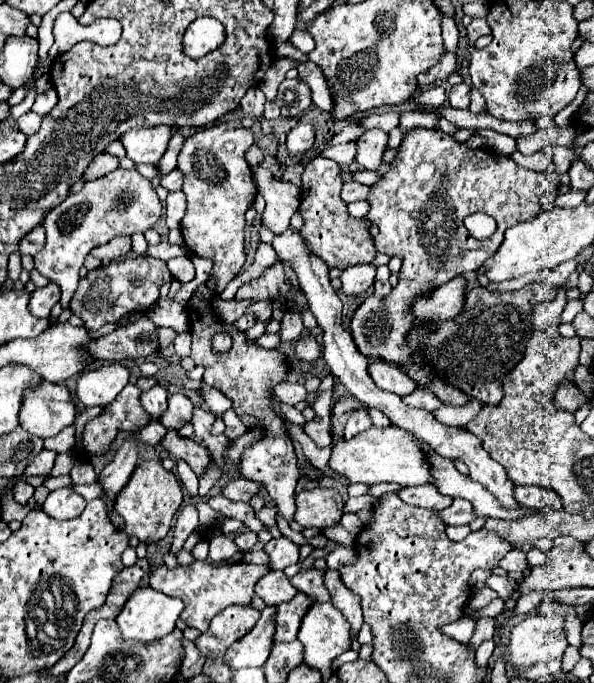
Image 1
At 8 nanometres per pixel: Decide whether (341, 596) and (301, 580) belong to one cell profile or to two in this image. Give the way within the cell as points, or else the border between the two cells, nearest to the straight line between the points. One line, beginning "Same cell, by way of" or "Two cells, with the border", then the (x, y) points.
Two cells, with the border (325, 571), (323, 583), (326, 585), (327, 591), (330, 593), (331, 601)

